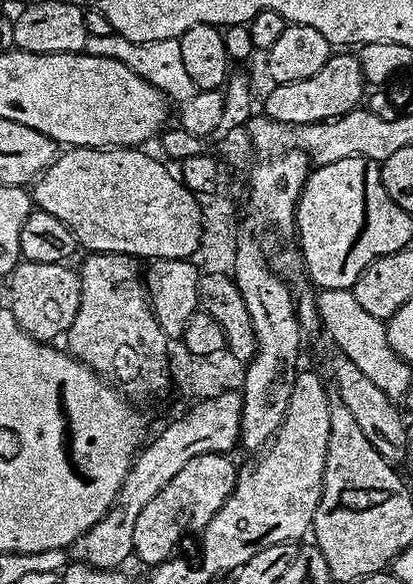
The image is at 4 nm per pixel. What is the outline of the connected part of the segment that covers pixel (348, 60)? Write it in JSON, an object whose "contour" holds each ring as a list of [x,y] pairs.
{"contour":[[[333,54],[317,70],[317,74],[309,74],[309,78],[301,78],[297,82],[275,84],[272,92],[263,100],[262,115],[269,120],[282,124],[319,124],[323,120],[333,120],[336,116],[344,116],[360,107],[365,89],[363,71],[359,65],[358,55],[339,56]]]}

